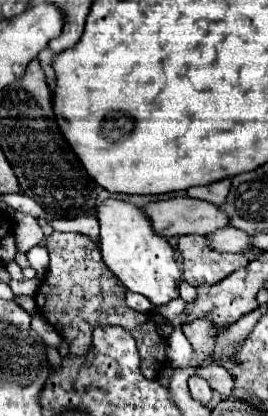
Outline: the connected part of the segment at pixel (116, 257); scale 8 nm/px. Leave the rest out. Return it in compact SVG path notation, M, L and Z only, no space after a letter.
M108 198L98 208L100 220L100 250L106 266L114 276L136 294L146 296L154 306L164 306L178 298L182 272L174 262L174 250L166 238L156 236L146 214L130 202Z

